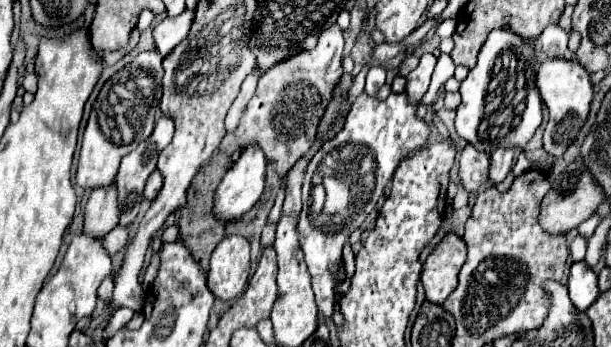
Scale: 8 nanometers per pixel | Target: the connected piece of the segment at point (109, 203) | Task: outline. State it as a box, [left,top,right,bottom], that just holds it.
[84,187,120,239]

